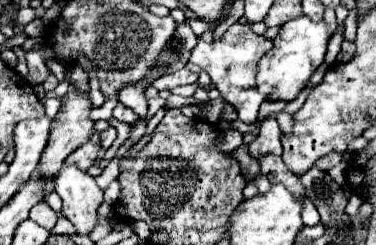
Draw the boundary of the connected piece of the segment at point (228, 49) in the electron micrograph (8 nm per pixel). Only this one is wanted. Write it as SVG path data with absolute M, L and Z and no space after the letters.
M237 22L221 36L221 40L205 42L199 38L197 46L191 50L187 62L197 64L201 70L205 70L209 74L211 84L219 90L219 94L225 102L233 104L239 120L243 120L245 124L253 124L259 116L259 106L265 100L265 96L261 92L257 92L257 84L255 84L257 64L271 48L273 48L273 40L255 34L249 24Z

